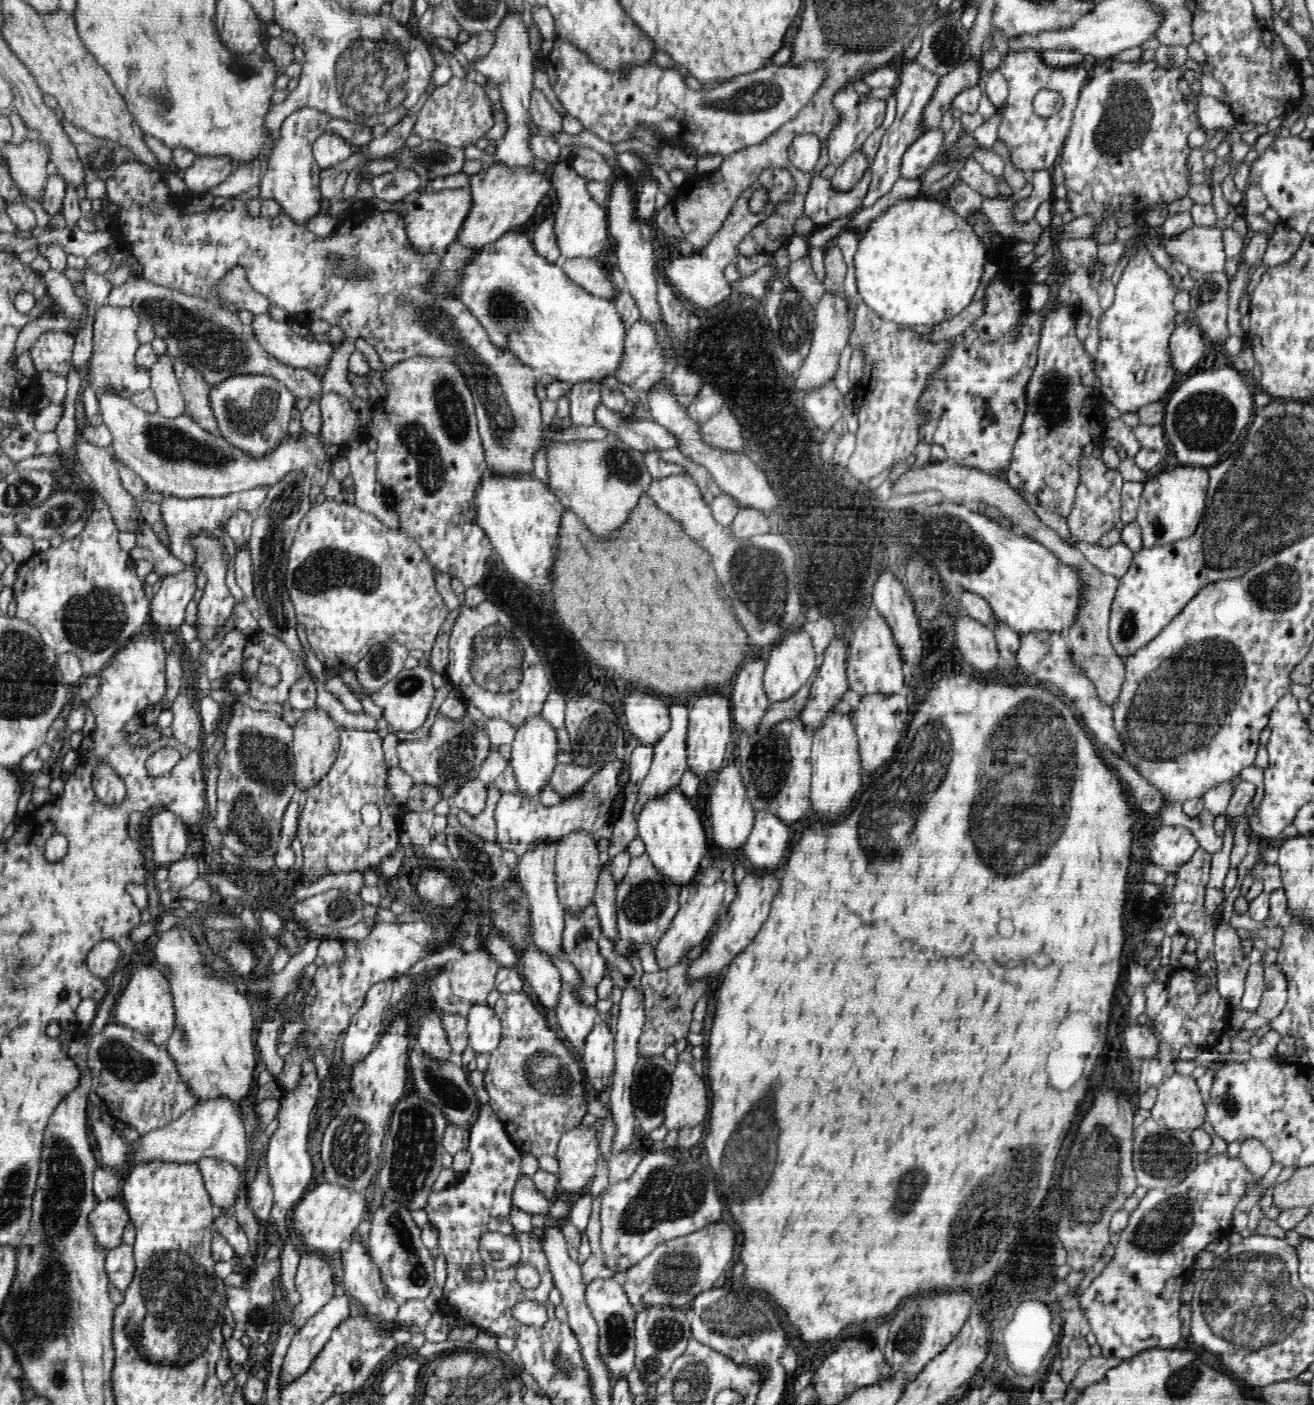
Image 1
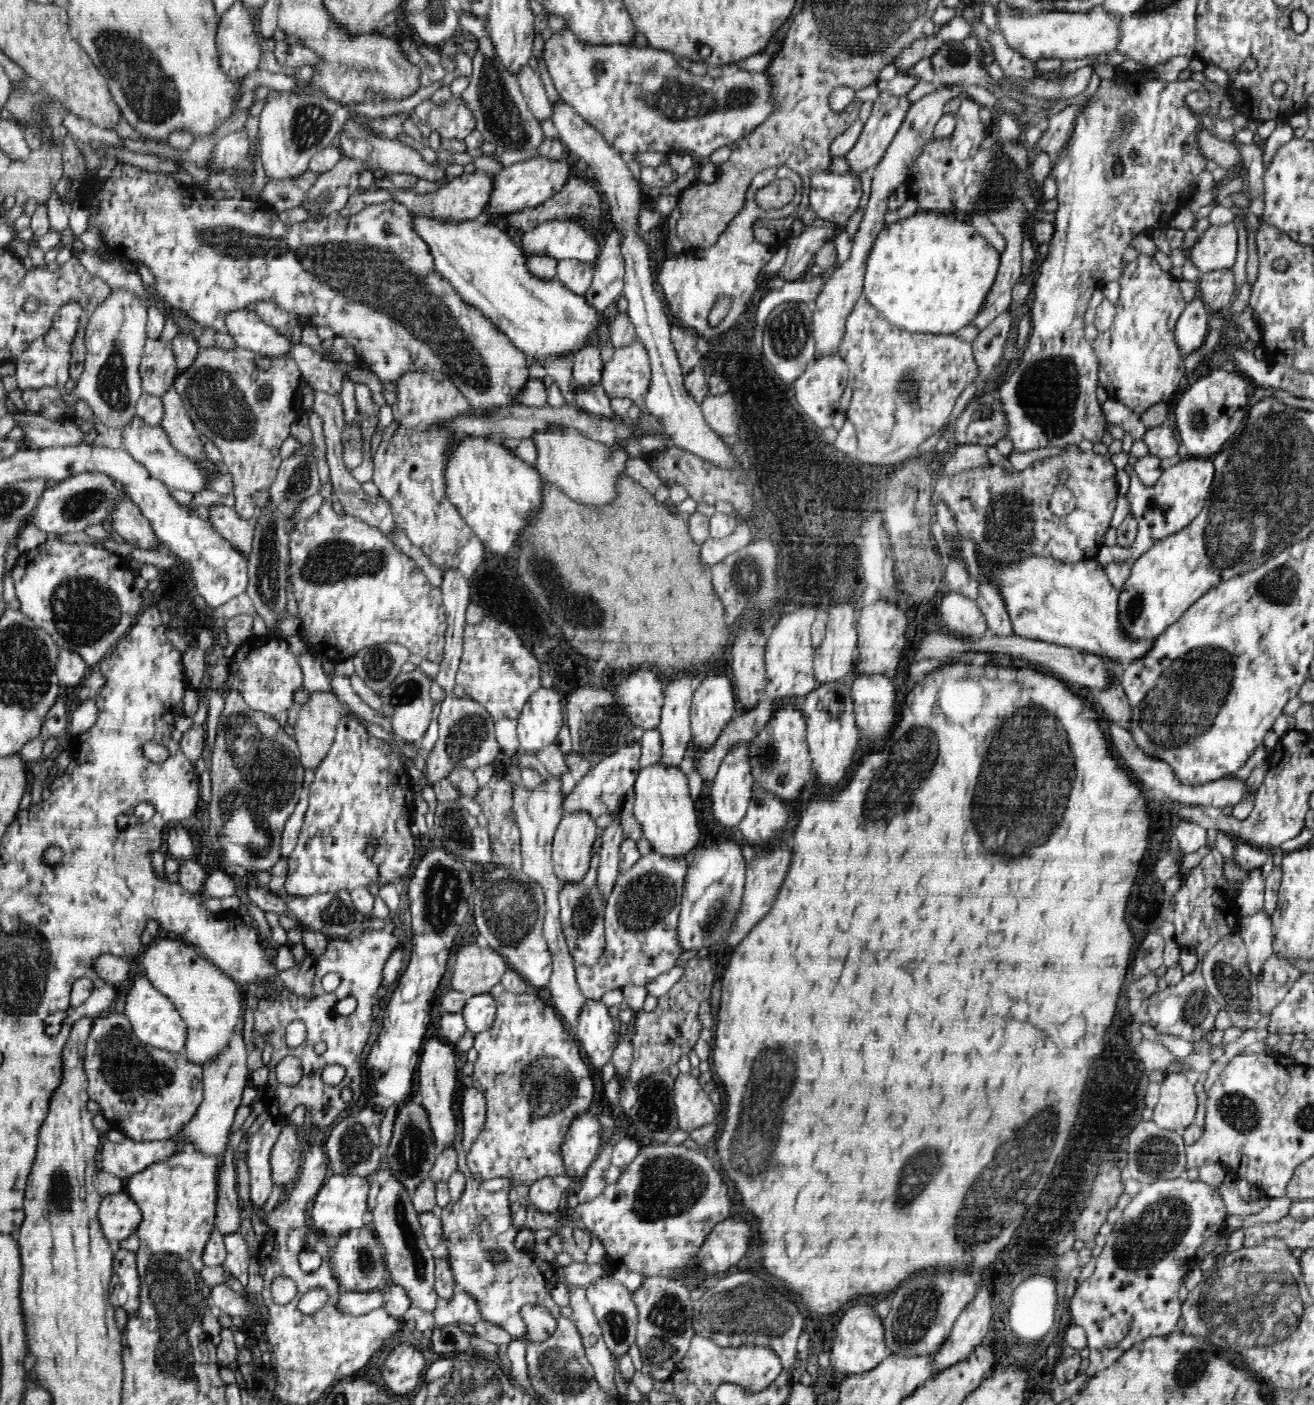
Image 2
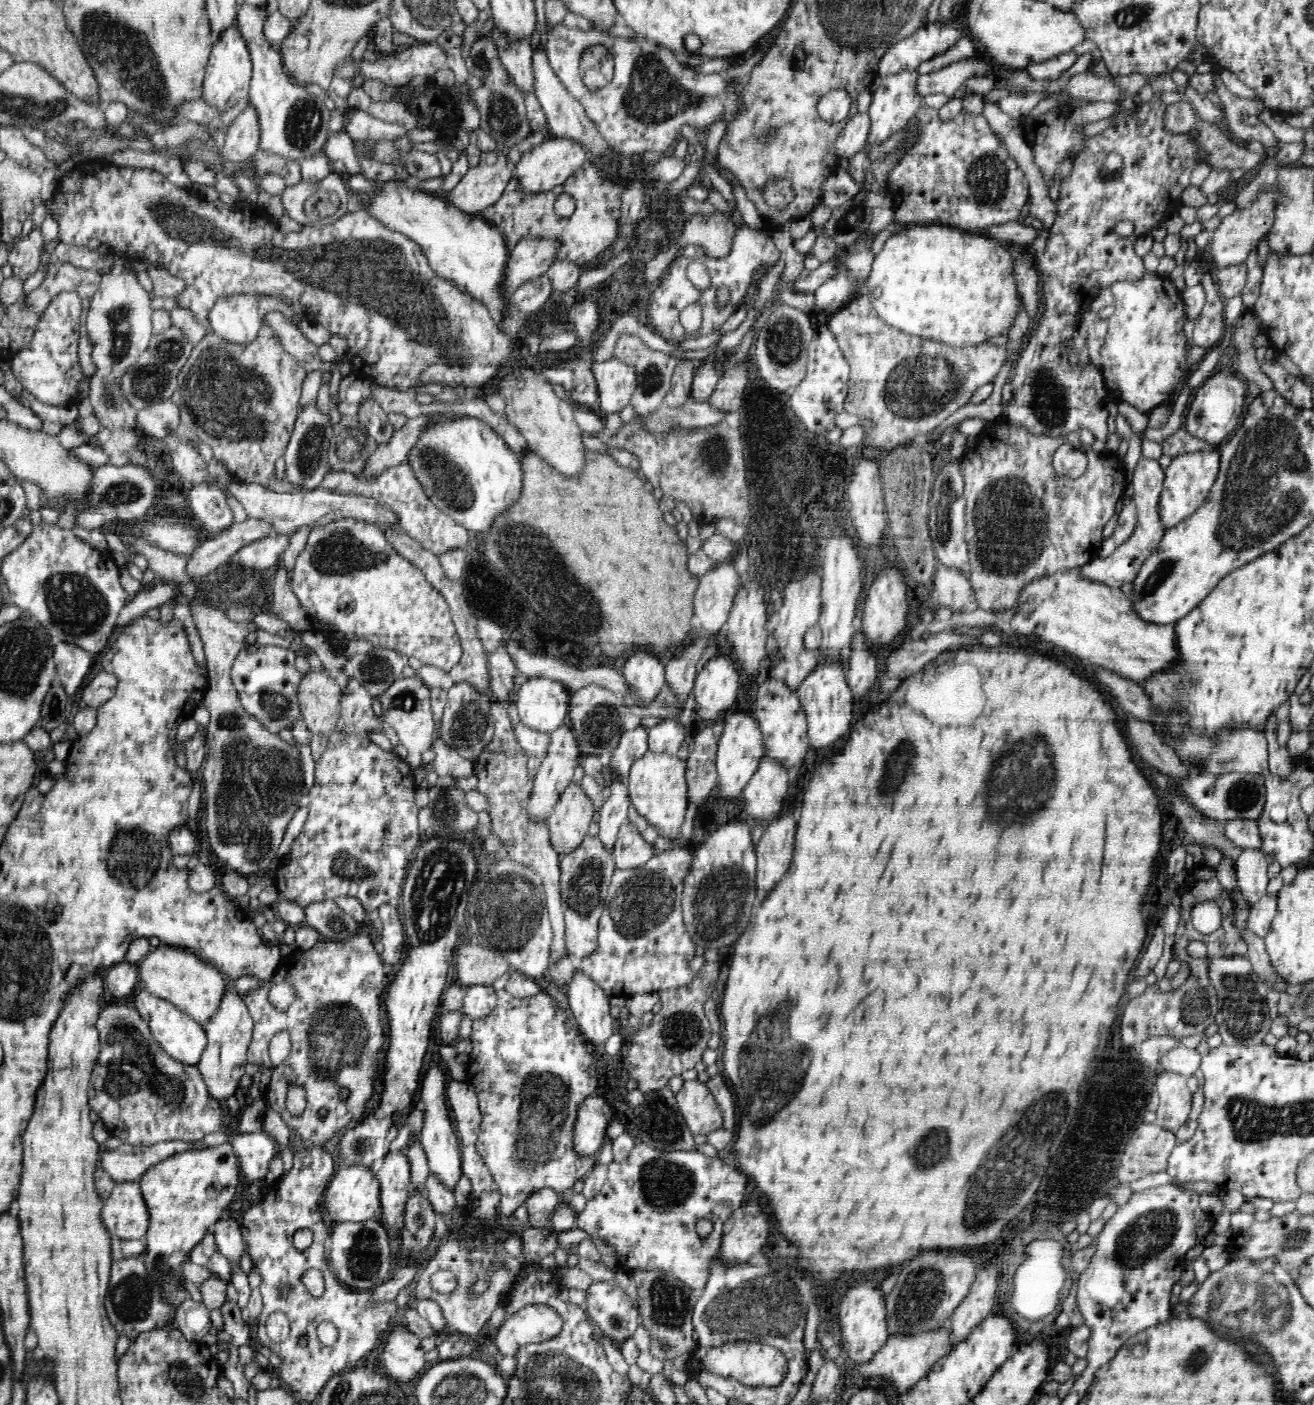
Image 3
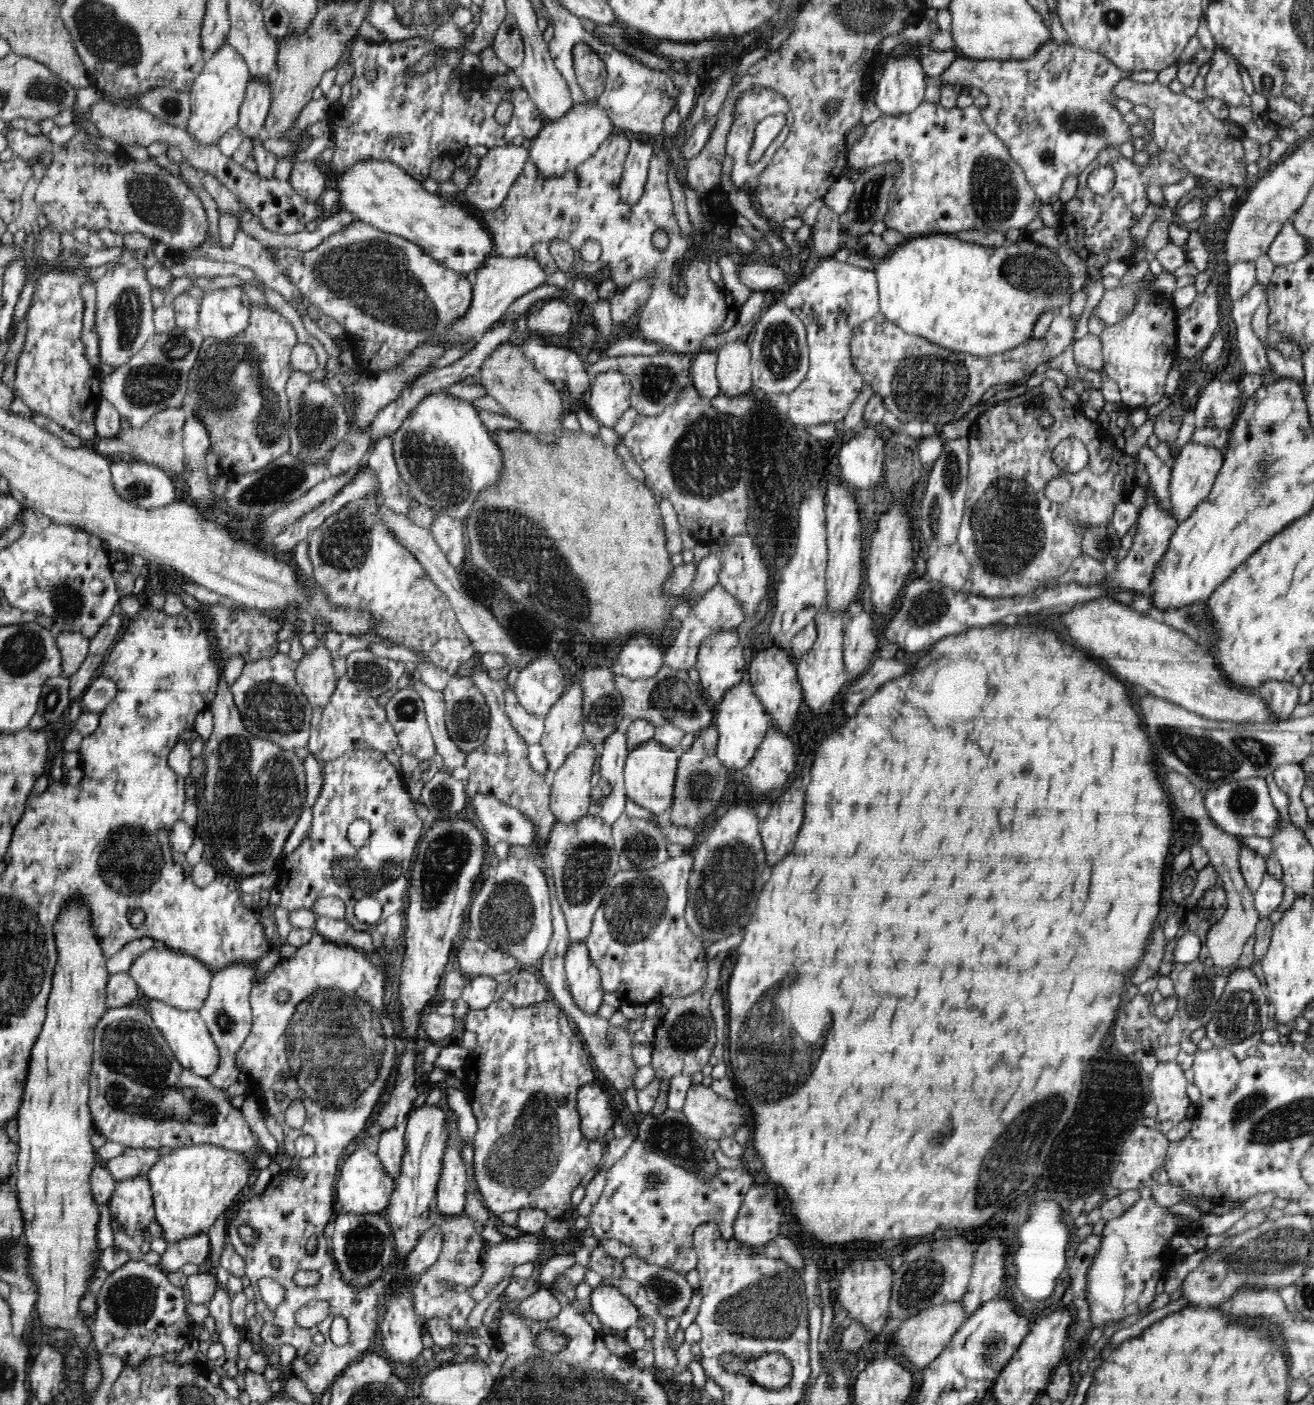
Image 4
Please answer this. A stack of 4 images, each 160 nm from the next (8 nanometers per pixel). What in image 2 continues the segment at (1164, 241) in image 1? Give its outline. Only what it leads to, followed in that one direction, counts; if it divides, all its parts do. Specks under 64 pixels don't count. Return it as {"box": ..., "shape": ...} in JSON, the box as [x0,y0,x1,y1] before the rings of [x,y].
{"box":[1190,223,1238,274],"shape":[[[1234,223],[1210,225],[1190,250],[1192,267],[1201,274],[1231,269],[1238,252],[1238,231]]]}

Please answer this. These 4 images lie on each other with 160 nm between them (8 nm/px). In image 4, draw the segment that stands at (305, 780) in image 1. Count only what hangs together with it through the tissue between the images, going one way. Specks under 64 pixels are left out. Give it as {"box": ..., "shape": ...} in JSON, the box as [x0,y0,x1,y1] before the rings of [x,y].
{"box":[295,645,336,708],"shape":[[[318,645],[304,653],[297,669],[295,678],[301,692],[311,708],[324,708],[329,703],[336,689],[336,678],[330,651],[325,645]]]}

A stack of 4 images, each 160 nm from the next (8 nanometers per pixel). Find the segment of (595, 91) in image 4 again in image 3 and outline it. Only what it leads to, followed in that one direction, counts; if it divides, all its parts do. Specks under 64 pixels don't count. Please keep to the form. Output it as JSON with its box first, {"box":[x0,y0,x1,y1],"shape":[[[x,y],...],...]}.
{"box":[580,45,613,91],"shape":[[[602,45],[588,47],[580,60],[580,75],[584,85],[594,91],[604,87],[613,78],[613,58],[609,50]]]}

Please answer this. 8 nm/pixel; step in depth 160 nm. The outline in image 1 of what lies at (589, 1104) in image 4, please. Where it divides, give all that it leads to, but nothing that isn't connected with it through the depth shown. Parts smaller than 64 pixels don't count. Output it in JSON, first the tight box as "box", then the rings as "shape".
{"box":[557,1123,598,1195],"shape":[[[580,1123],[559,1140],[557,1159],[560,1165],[558,1187],[562,1195],[581,1194],[595,1176],[598,1144],[594,1126]]]}

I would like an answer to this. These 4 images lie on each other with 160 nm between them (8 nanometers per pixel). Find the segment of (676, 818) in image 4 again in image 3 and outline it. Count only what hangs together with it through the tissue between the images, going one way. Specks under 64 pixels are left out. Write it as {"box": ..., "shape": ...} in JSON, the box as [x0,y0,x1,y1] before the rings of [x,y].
{"box":[685,722,723,806],"shape":[[[716,722],[694,732],[694,750],[685,760],[689,804],[699,806],[719,782],[716,757],[717,744],[723,734],[723,722]]]}

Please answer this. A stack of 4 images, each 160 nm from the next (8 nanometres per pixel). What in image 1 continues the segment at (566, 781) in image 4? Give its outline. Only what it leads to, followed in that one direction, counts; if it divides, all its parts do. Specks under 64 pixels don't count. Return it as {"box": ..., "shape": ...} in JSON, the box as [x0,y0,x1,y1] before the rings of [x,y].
{"box":[555,830,601,915],"shape":[[[584,830],[570,832],[568,836],[562,837],[557,842],[555,879],[558,899],[564,905],[566,915],[579,915],[594,903],[593,898],[601,868],[596,845],[597,841],[594,840],[593,836]]]}

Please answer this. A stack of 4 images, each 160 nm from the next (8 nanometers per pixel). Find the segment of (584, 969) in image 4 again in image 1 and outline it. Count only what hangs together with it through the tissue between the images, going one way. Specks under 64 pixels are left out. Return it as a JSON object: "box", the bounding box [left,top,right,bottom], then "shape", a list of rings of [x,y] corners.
{"box":[580,1022,616,1093],"shape":[[[596,1022],[580,1058],[594,1090],[598,1093],[611,1091],[616,1070],[615,1037],[606,1023]]]}

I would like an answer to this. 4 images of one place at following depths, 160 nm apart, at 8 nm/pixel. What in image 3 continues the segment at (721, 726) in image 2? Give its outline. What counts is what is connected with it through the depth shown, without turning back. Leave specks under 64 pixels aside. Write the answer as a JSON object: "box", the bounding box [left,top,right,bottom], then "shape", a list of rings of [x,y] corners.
{"box":[693,654,740,720],"shape":[[[718,654],[718,656],[711,658],[703,666],[695,679],[693,692],[698,706],[696,706],[694,714],[698,714],[702,720],[722,718],[722,714],[734,706],[736,692],[740,688],[740,676],[740,671],[738,671],[734,660],[728,654]]]}

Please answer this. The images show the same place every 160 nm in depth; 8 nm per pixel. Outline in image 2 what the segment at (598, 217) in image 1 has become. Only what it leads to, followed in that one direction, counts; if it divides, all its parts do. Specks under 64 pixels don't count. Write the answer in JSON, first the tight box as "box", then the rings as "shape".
{"box":[521,220,602,263],"shape":[[[552,220],[543,222],[536,228],[525,232],[522,235],[521,248],[528,259],[536,254],[545,254],[556,258],[556,260],[575,258],[582,262],[594,263],[598,258],[601,244],[602,238],[600,236],[586,232],[583,226],[573,220]]]}

